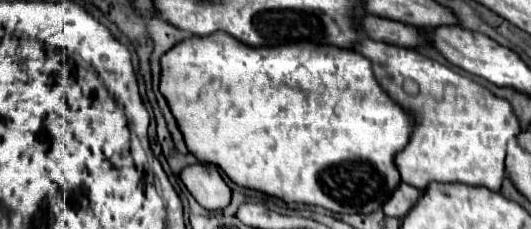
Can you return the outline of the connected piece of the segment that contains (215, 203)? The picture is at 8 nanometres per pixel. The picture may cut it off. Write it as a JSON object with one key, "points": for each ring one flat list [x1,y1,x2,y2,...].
{"points":[[201,163,185,167,181,181,195,197,195,201,207,211,221,211,231,203,231,189,215,167]]}

